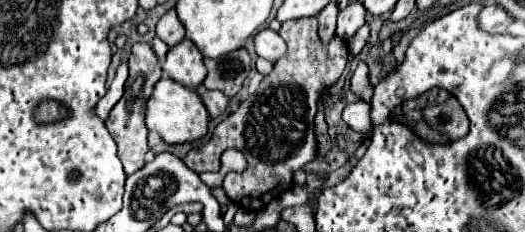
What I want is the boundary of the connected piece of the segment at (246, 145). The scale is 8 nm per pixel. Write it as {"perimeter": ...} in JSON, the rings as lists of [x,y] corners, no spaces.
{"perimeter":[[[287,20],[279,30],[281,38],[287,44],[287,56],[277,60],[271,74],[267,74],[257,92],[247,96],[237,112],[219,122],[211,138],[199,148],[189,150],[185,156],[187,168],[193,172],[217,172],[221,166],[221,154],[227,148],[239,150],[245,160],[245,172],[229,172],[223,182],[227,196],[247,208],[259,211],[277,194],[289,190],[293,184],[293,172],[303,168],[315,158],[315,136],[313,136],[313,118],[317,112],[317,100],[323,92],[336,83],[349,60],[349,48],[333,36],[329,44],[323,44],[317,34],[317,20]]]}

